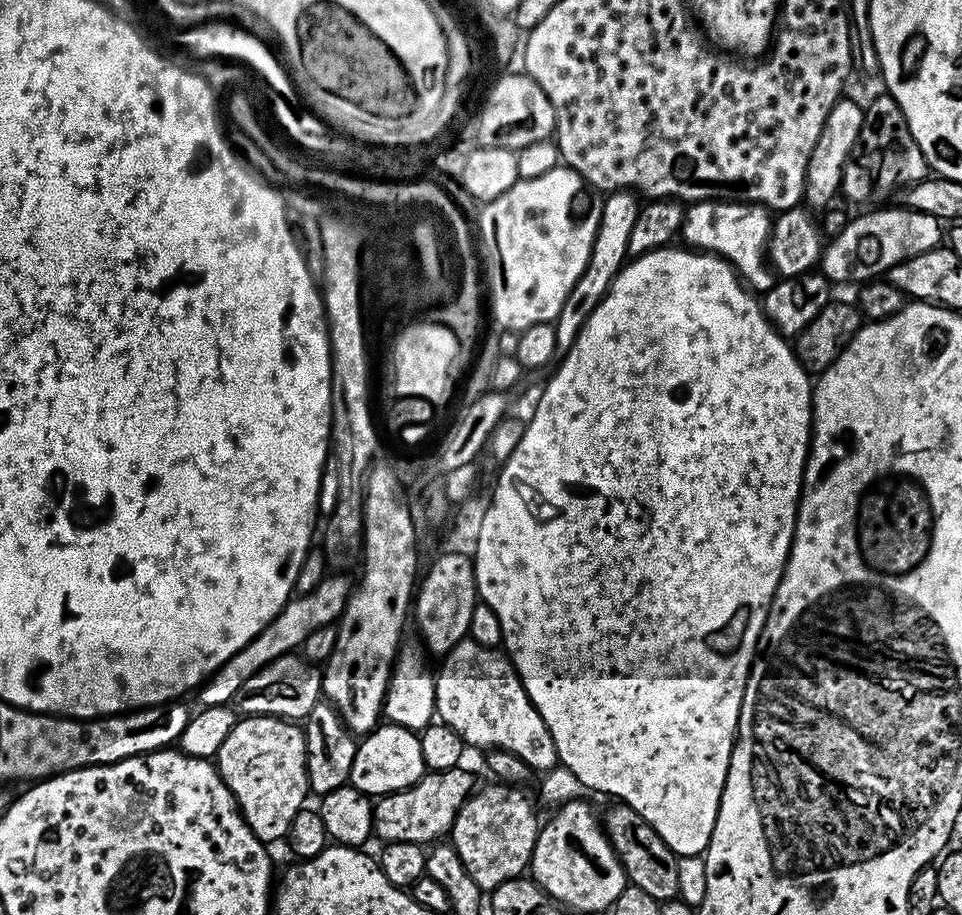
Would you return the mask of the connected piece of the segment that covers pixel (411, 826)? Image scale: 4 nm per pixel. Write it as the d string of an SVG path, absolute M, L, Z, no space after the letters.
M464 766L447 768L444 772L425 771L424 777L418 783L411 784L410 787L404 788L401 792L389 792L388 795L381 796L375 801L372 809L372 826L375 835L377 837L380 835L381 841L384 842L401 840L402 842L414 842L421 846L431 845L451 833L452 828L456 825L460 807L464 805L465 800L472 795L473 791L472 776L464 769Z

